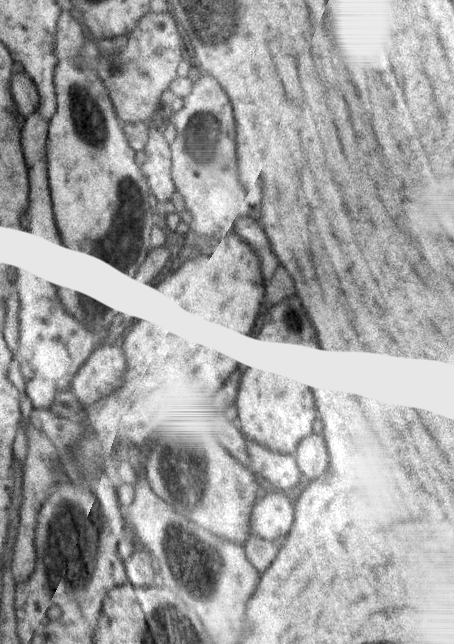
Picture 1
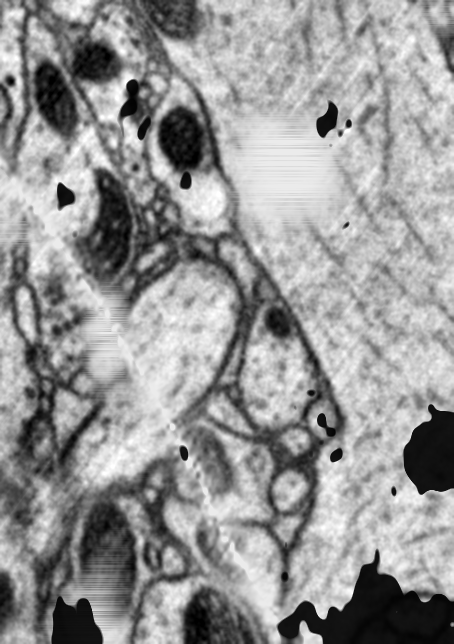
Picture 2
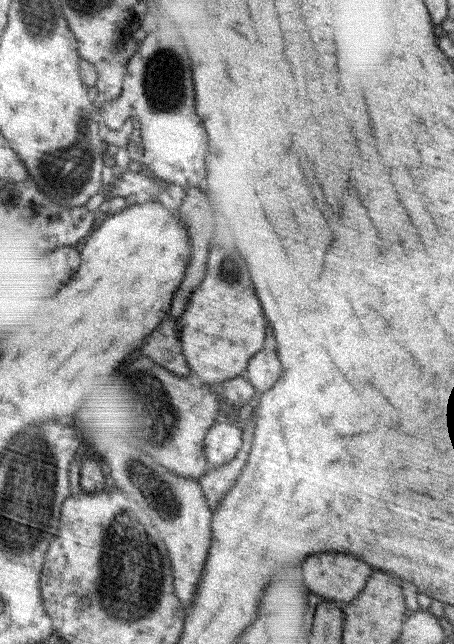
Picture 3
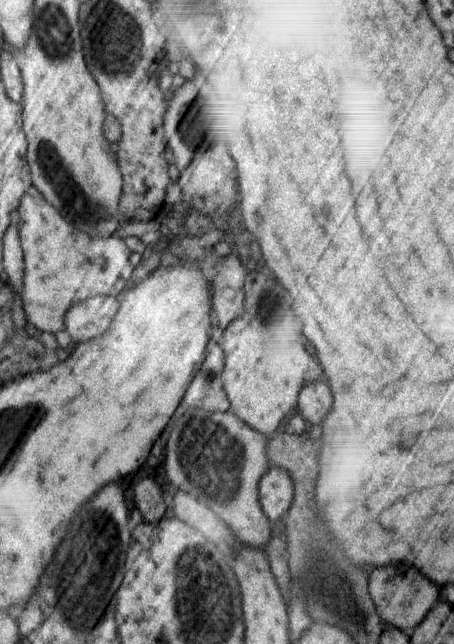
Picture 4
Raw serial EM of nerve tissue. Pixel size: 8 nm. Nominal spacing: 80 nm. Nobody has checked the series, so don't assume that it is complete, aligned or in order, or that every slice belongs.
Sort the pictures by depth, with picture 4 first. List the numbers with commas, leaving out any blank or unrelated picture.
4, 3, 2, 1

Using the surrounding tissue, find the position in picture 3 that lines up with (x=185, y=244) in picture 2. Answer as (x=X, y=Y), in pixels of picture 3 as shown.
(x=149, y=181)

